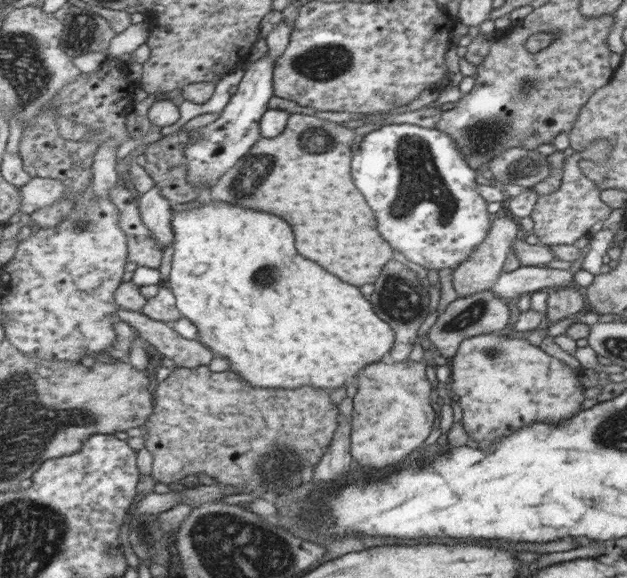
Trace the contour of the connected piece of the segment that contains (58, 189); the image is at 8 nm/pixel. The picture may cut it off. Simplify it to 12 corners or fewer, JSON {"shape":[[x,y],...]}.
{"shape":[[35,177],[19,189],[21,214],[59,204],[66,185]]}

